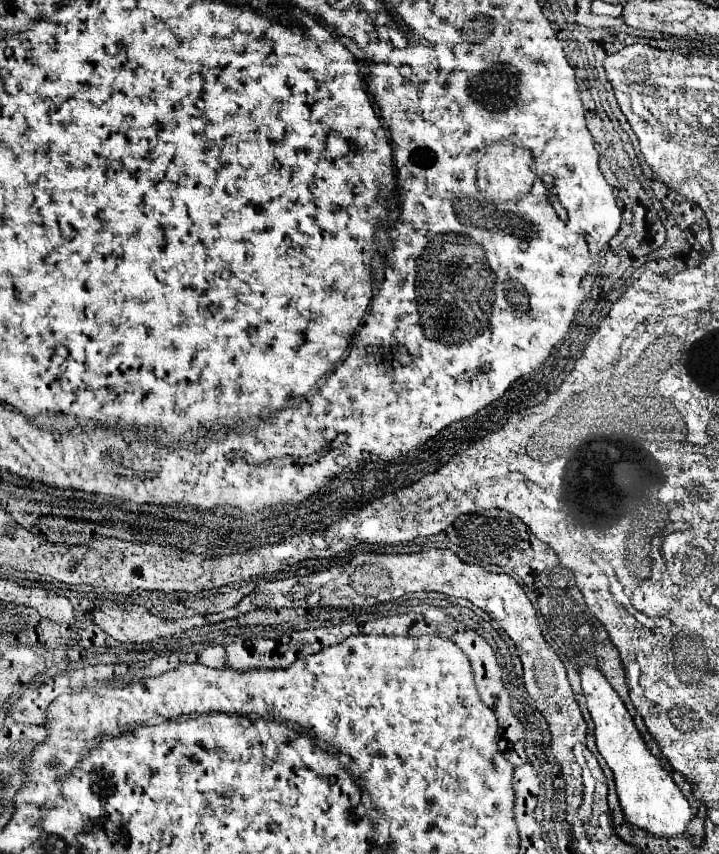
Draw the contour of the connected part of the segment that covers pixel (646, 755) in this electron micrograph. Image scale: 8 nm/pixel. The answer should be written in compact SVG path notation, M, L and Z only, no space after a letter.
M594 666L580 668L582 692L586 696L586 708L594 720L596 746L610 770L614 772L616 792L624 816L630 824L654 834L654 836L676 836L682 834L692 820L690 804L680 792L670 772L662 768L660 760L650 752L642 734L638 732L632 716L628 714L622 698L608 684L606 676Z

